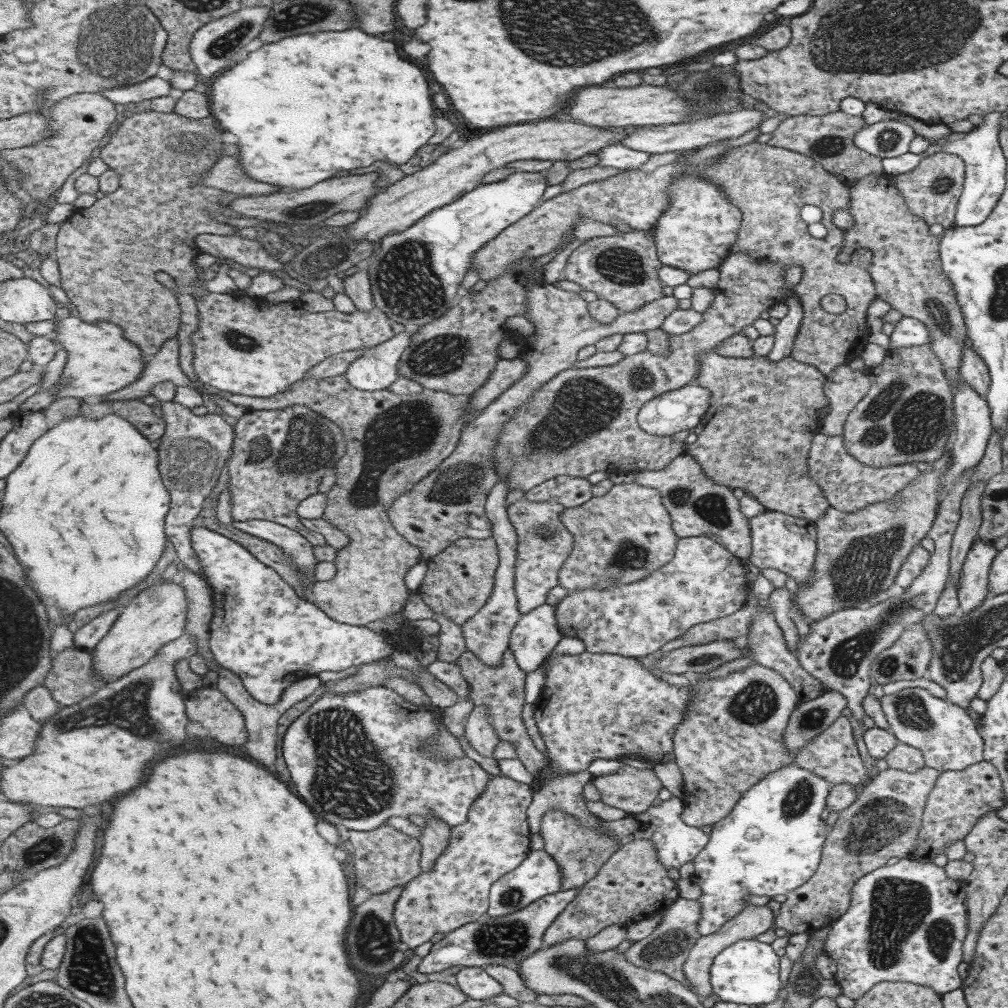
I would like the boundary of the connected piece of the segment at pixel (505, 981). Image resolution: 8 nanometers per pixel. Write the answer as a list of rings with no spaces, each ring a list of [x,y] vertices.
[[[489,964],[484,968],[503,985],[505,994],[515,998],[520,1003],[536,1001],[538,992],[535,992],[529,985],[526,985],[524,978],[517,971],[517,968],[508,967],[503,964]]]

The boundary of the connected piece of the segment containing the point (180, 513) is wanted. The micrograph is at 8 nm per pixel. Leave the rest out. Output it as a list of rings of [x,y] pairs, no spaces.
[[[161,401],[162,417],[166,420],[167,430],[157,444],[162,474],[165,476],[166,489],[172,494],[173,502],[166,518],[167,535],[174,550],[191,570],[208,582],[199,557],[192,547],[192,530],[197,516],[204,509],[204,502],[211,496],[213,486],[219,482],[221,470],[231,458],[236,441],[236,430],[219,411],[197,416],[192,408],[177,401]]]

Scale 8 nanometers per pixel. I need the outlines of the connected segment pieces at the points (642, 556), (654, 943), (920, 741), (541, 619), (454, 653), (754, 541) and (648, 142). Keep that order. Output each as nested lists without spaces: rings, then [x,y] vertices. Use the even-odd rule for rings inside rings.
[[[635,482],[614,484],[609,494],[566,508],[562,521],[576,538],[576,546],[560,572],[560,584],[570,592],[584,588],[607,590],[644,579],[674,557],[678,538],[653,487]]]
[[[677,898],[669,908],[661,912],[657,926],[645,938],[631,943],[631,946],[622,952],[625,960],[637,968],[646,968],[653,972],[667,974],[690,990],[690,984],[688,984],[688,980],[684,980],[681,972],[681,965],[685,962],[686,954],[692,944],[700,937],[700,934],[697,934],[696,931],[699,917],[700,906],[697,901]]]
[[[919,687],[903,688],[883,695],[879,700],[887,730],[892,731],[897,742],[919,750],[927,768],[939,773],[959,771],[982,761],[982,740],[973,719],[957,705],[932,696]]]
[[[545,603],[521,615],[513,629],[510,648],[514,650],[517,662],[526,673],[535,672],[563,640],[557,609]]]
[[[441,616],[440,619],[440,651],[438,654],[439,662],[455,664],[456,660],[468,651],[466,638],[462,627],[453,624],[447,616]]]
[[[766,510],[748,520],[750,553],[748,561],[759,570],[773,568],[791,576],[796,583],[806,582],[813,574],[816,555],[816,524],[813,521]]]
[[[740,109],[739,111],[713,114],[710,117],[682,123],[625,127],[628,130],[628,134],[622,140],[618,140],[618,143],[631,148],[631,150],[649,154],[663,154],[663,152],[675,152],[675,150],[692,150],[706,144],[713,144],[718,140],[739,138],[739,136],[743,136],[745,132],[749,132],[752,128],[757,128],[763,118],[763,112],[759,110]]]

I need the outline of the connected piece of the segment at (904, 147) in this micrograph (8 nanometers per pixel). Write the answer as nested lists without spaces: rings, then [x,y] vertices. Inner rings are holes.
[[[885,120],[865,125],[853,135],[853,144],[879,158],[895,158],[908,151],[913,129],[905,123]]]

